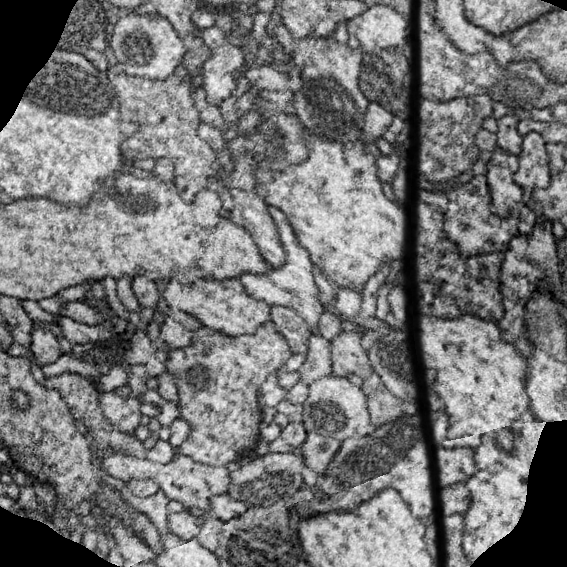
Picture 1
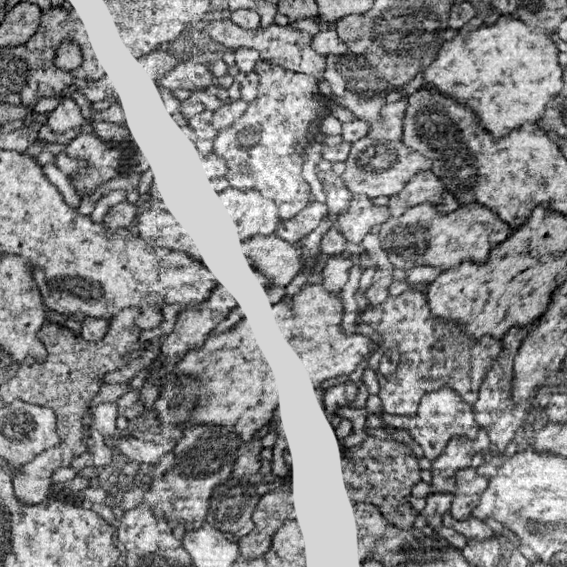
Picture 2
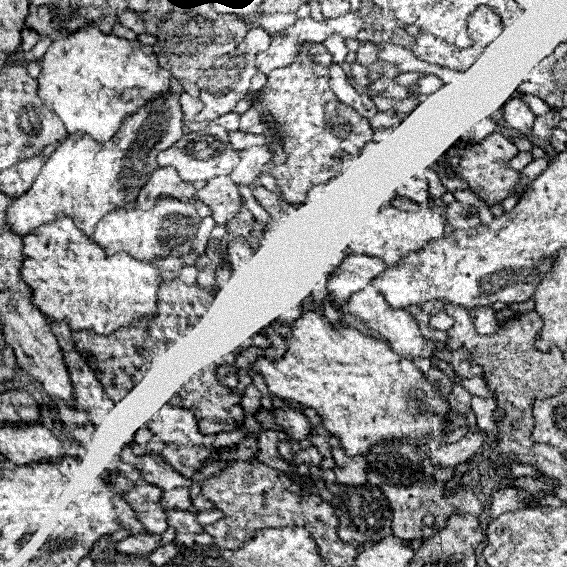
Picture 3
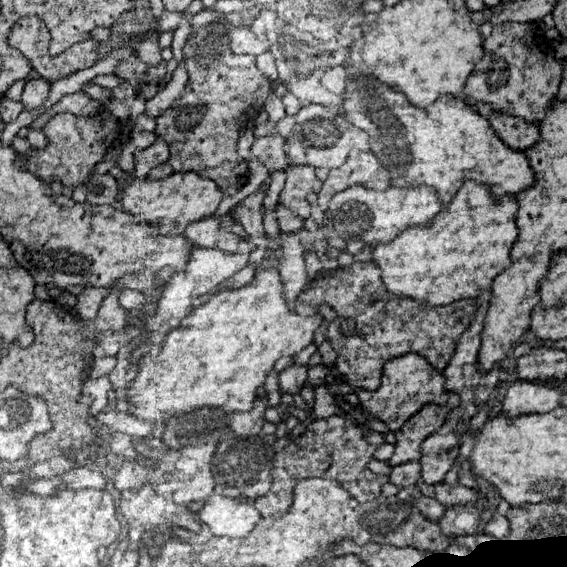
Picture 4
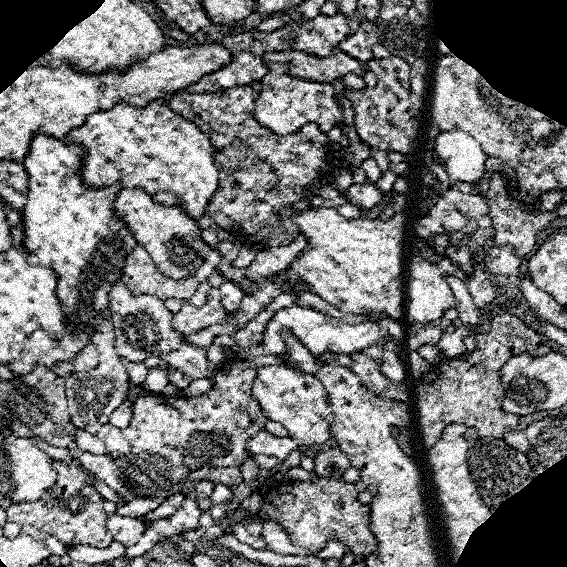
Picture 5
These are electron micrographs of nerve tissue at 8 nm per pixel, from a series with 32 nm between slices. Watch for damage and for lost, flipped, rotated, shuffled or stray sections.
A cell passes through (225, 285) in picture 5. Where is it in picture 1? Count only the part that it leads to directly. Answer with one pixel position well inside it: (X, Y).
(331, 326)

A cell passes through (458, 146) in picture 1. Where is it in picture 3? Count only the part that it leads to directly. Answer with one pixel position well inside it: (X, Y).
(251, 496)

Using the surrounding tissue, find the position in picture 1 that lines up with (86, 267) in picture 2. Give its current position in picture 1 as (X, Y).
(134, 226)

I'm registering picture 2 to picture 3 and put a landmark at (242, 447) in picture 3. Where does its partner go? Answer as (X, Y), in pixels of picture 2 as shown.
(381, 429)

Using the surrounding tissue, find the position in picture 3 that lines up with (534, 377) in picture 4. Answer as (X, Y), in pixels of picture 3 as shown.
(26, 424)

